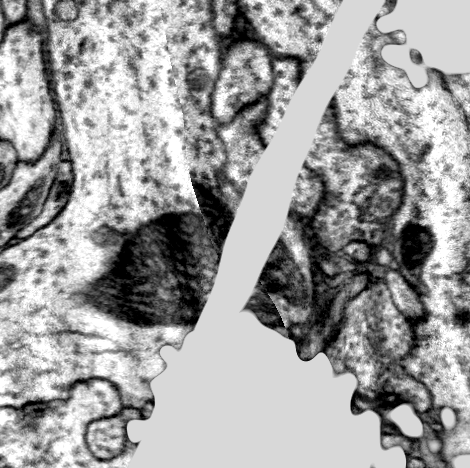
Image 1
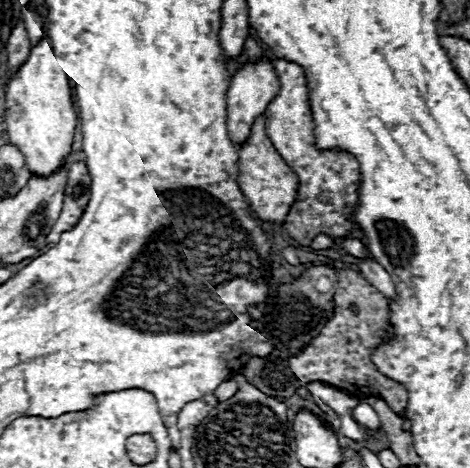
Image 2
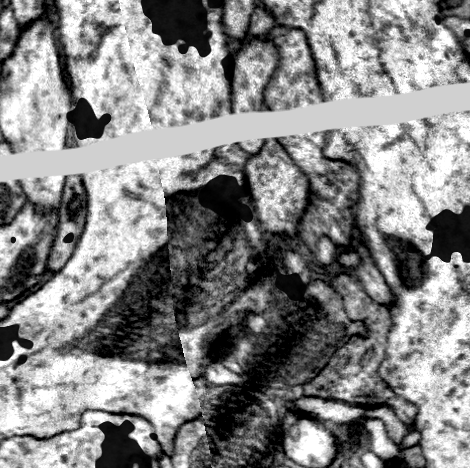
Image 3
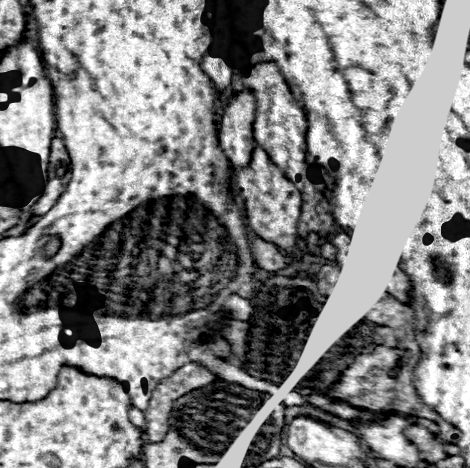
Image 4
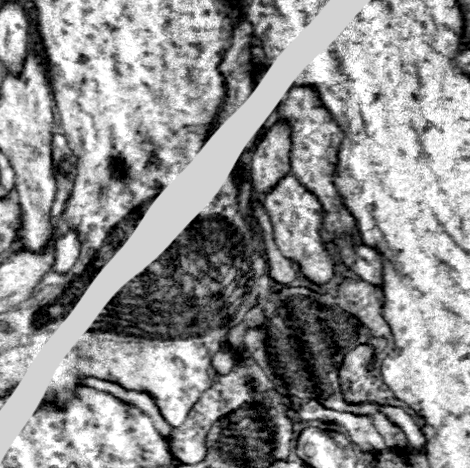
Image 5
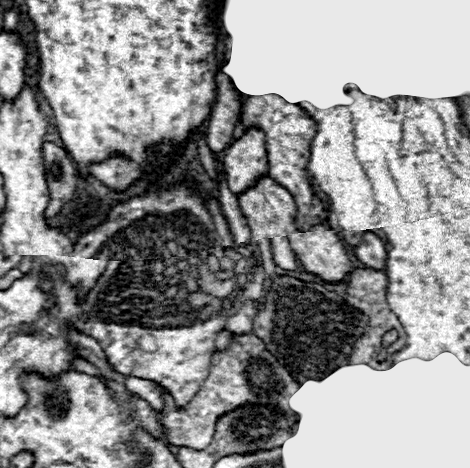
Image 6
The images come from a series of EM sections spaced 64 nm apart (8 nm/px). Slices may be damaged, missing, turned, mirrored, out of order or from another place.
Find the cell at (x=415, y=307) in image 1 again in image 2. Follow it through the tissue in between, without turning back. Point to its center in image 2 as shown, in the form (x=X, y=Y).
(x=372, y=271)

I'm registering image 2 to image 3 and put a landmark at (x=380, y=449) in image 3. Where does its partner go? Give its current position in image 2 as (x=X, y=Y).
(x=371, y=437)

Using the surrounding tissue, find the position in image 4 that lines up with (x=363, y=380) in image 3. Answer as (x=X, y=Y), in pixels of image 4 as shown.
(x=397, y=392)

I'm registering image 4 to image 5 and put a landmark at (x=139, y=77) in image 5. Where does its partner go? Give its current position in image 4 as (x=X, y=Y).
(x=133, y=77)

